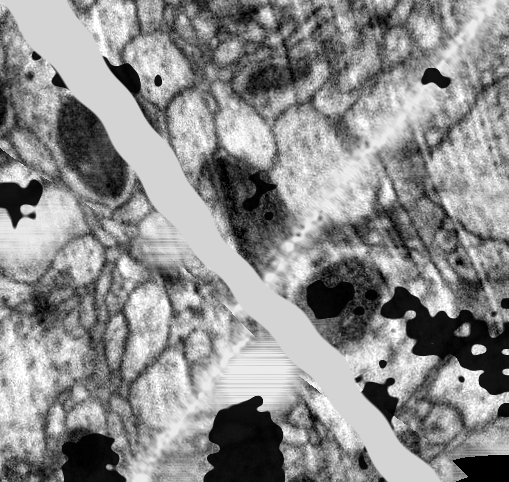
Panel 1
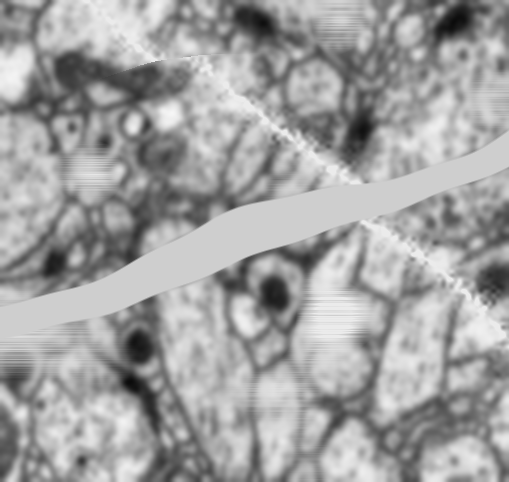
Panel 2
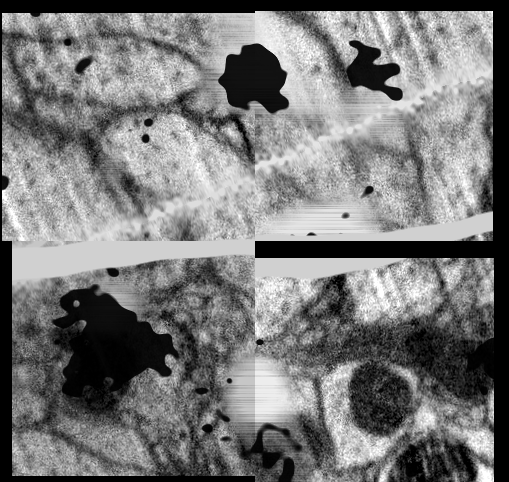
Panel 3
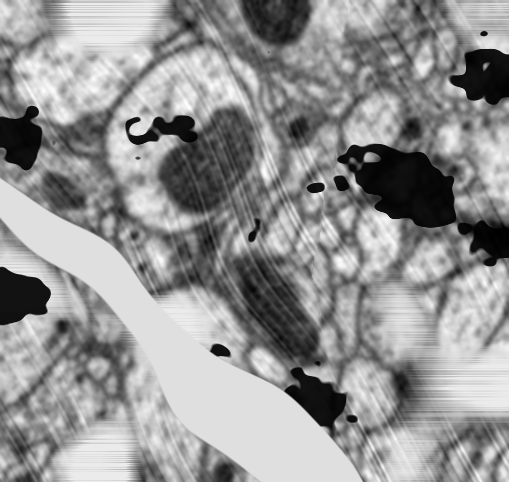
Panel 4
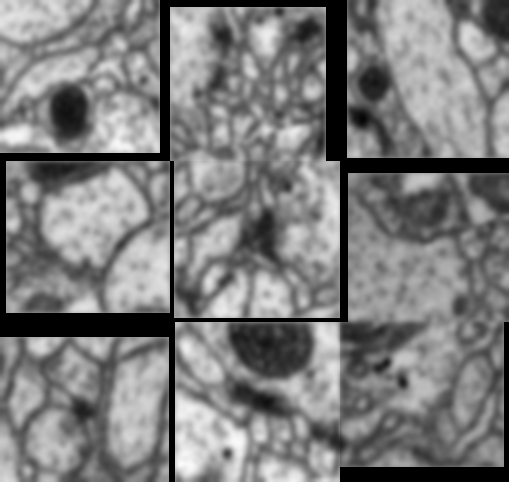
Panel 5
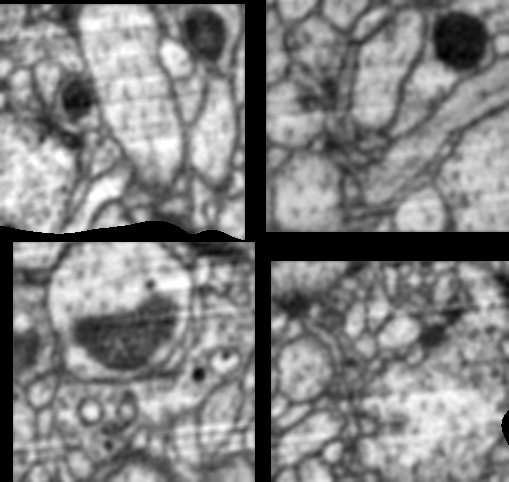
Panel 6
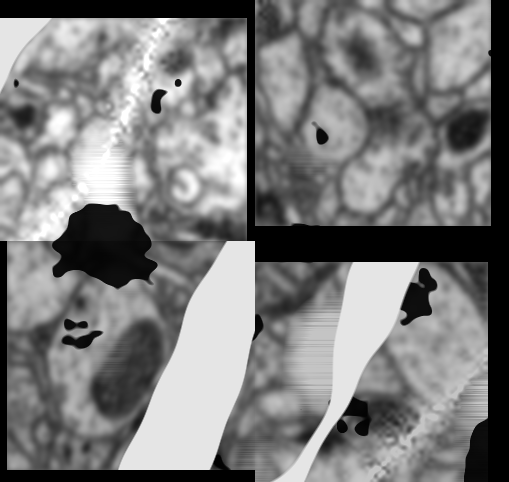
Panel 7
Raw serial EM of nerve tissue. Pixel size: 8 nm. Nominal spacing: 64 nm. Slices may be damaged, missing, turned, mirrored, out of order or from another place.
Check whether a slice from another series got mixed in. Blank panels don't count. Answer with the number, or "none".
3

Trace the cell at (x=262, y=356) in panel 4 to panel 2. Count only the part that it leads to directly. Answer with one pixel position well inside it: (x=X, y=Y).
(x=251, y=319)

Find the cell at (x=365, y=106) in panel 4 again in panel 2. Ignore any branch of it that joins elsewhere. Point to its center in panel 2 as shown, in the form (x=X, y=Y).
(x=314, y=88)

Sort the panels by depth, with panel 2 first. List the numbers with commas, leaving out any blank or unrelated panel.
2, 5, 6, 4, 7, 1

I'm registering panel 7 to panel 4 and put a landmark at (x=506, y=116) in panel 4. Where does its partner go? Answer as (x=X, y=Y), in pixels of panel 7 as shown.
(x=219, y=124)

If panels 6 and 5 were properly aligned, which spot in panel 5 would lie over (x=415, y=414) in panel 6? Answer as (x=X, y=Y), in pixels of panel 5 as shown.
(x=329, y=202)

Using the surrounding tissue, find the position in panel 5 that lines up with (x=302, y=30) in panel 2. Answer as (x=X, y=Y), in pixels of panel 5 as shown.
(x=188, y=123)

